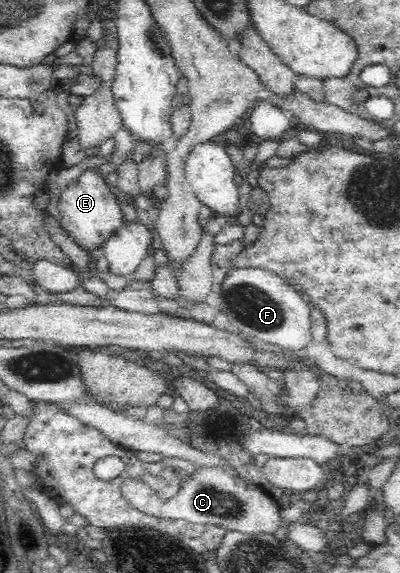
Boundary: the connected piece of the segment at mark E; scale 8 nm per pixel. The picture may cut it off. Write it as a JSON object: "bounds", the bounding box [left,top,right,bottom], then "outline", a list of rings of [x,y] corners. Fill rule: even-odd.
{"bounds":[59,166,124,254],"outline":[[[93,166],[83,170],[59,196],[59,222],[71,239],[83,250],[89,253],[96,249],[96,254],[102,251],[105,240],[111,236],[124,220],[121,211],[121,201],[111,192],[112,186],[105,182],[101,172]]]}

